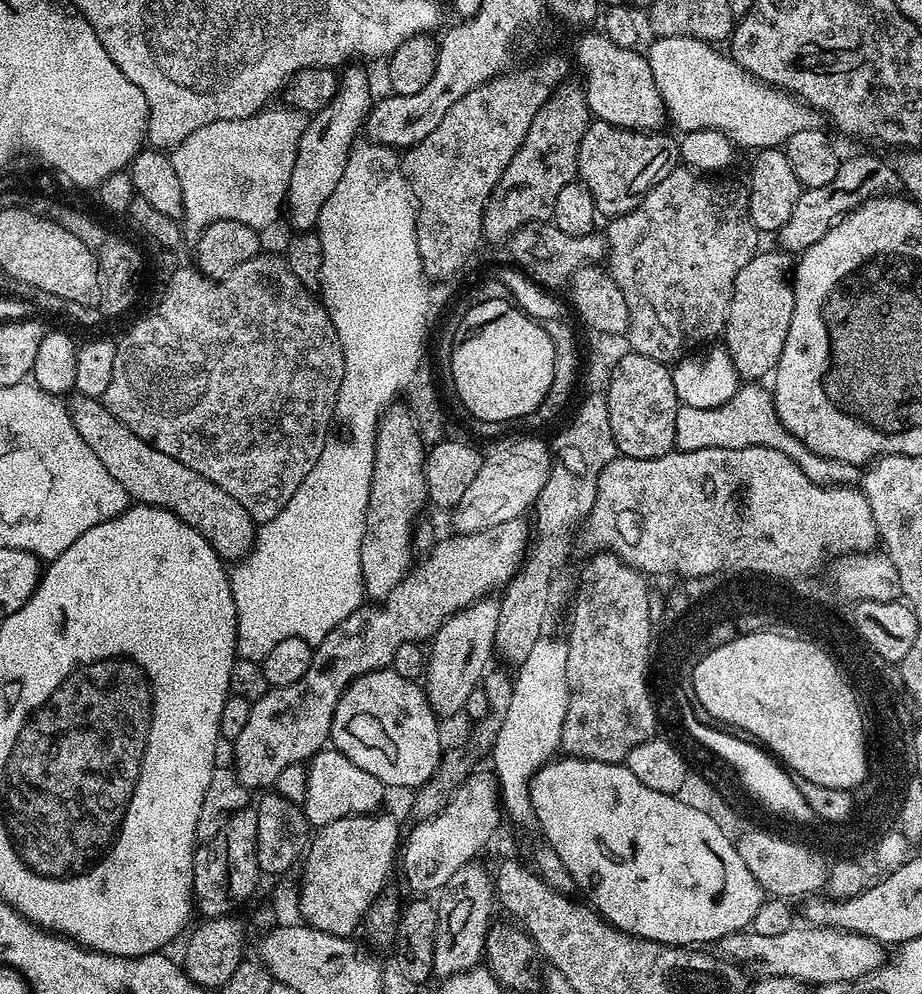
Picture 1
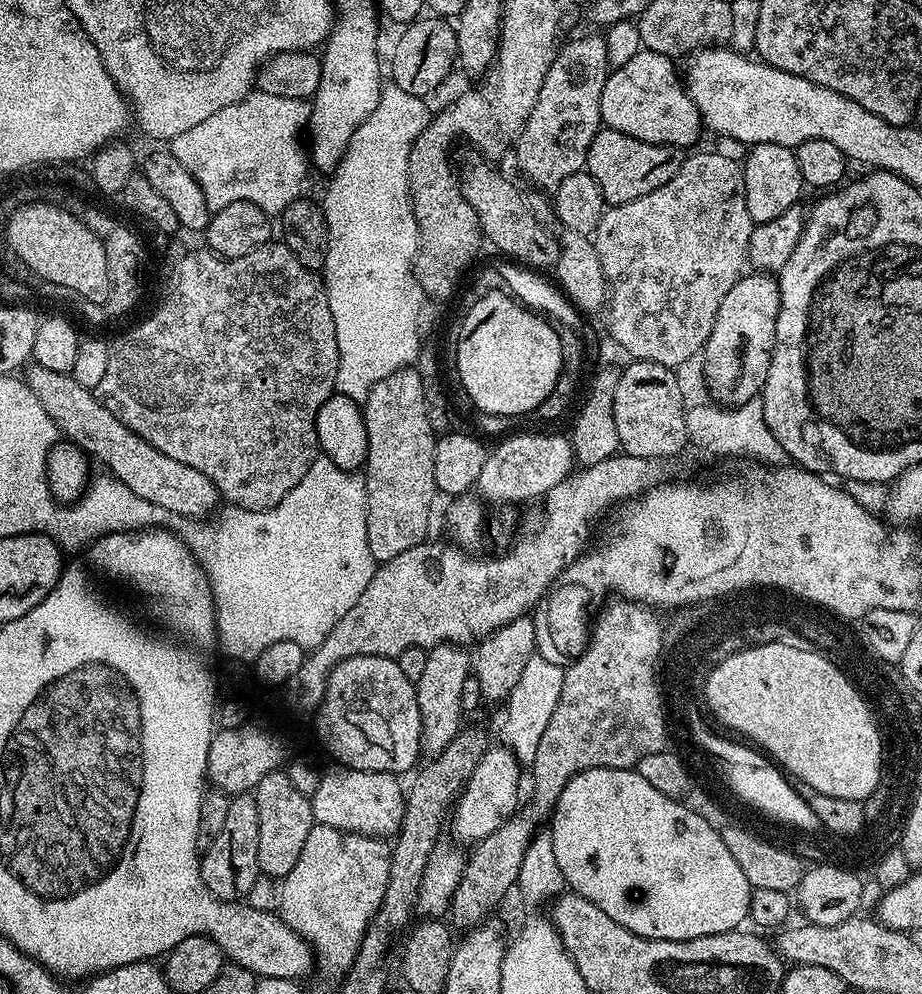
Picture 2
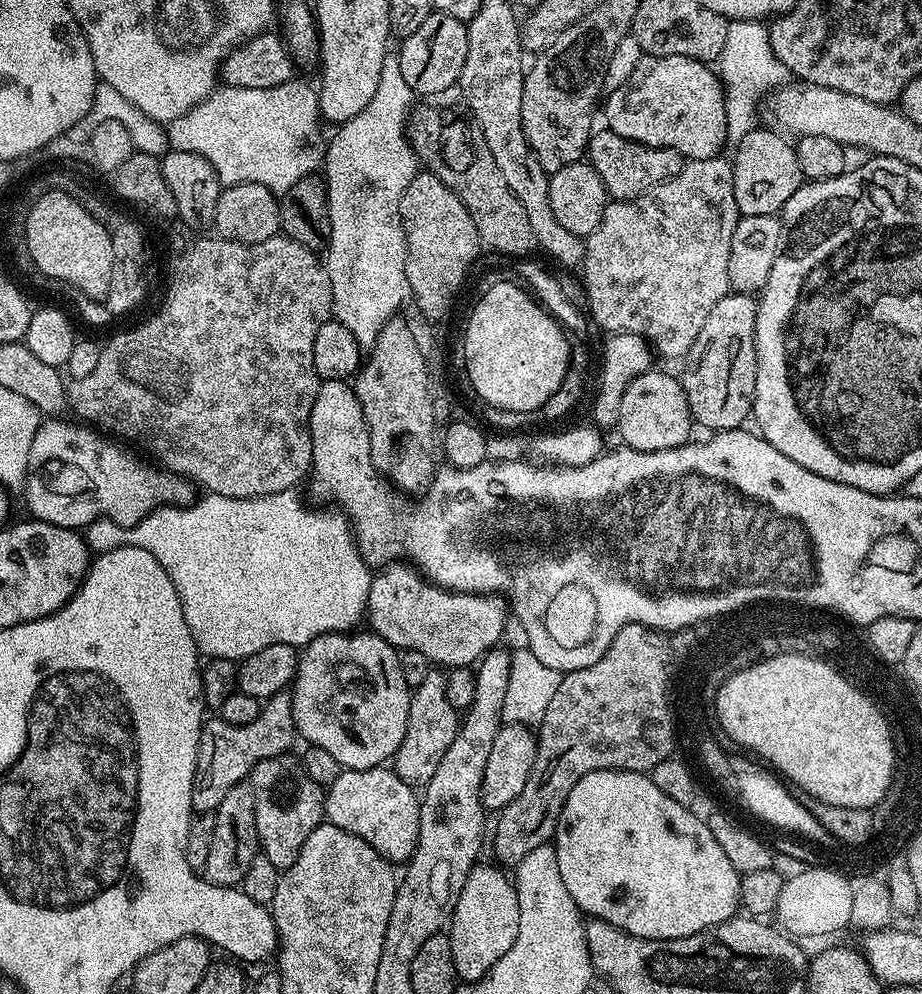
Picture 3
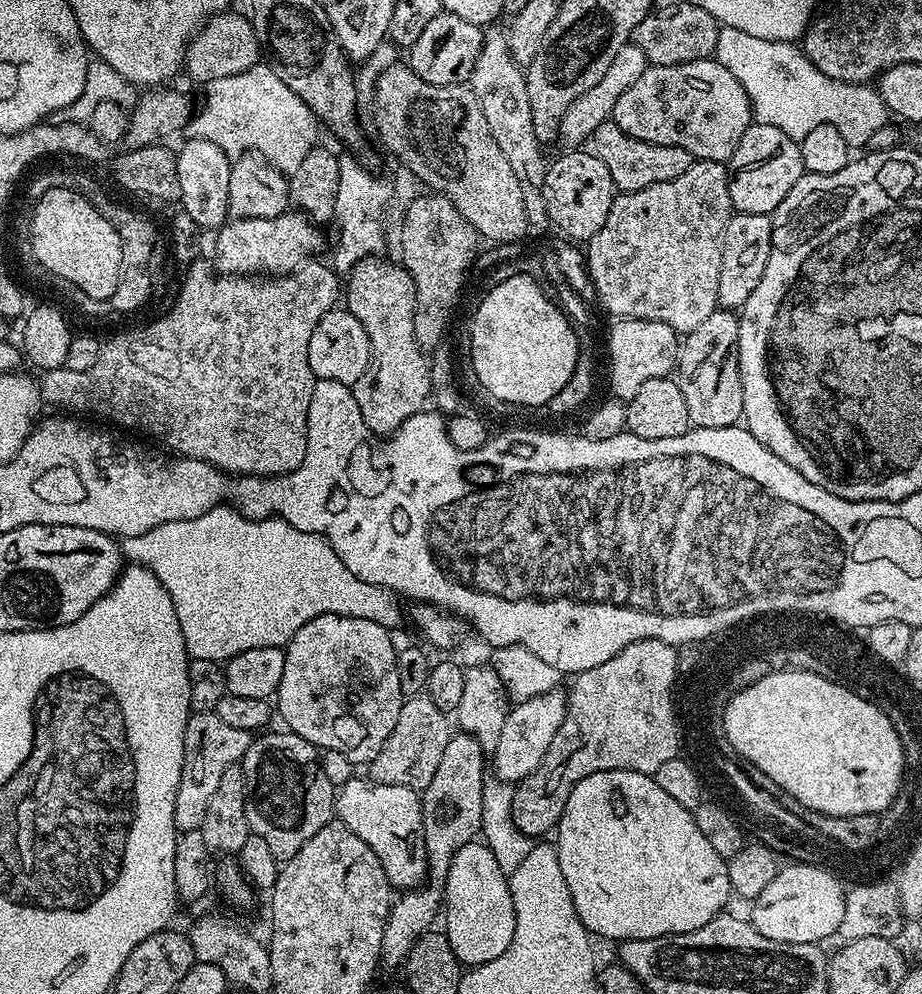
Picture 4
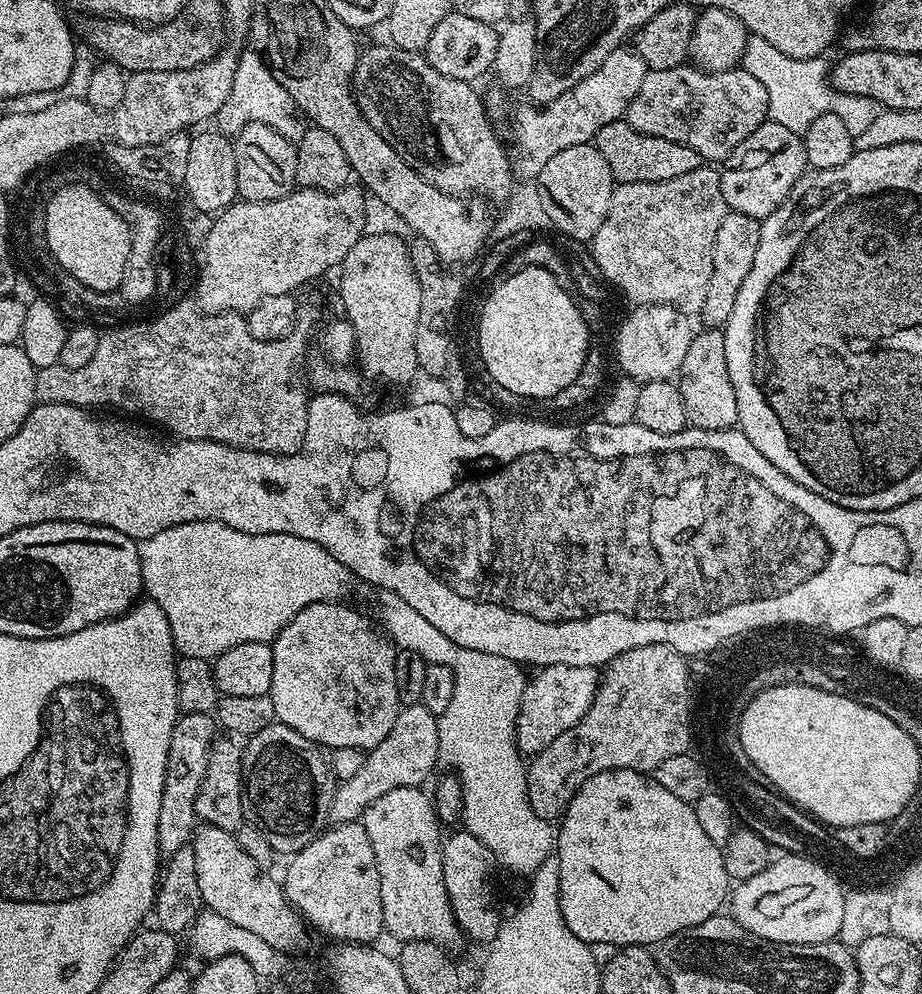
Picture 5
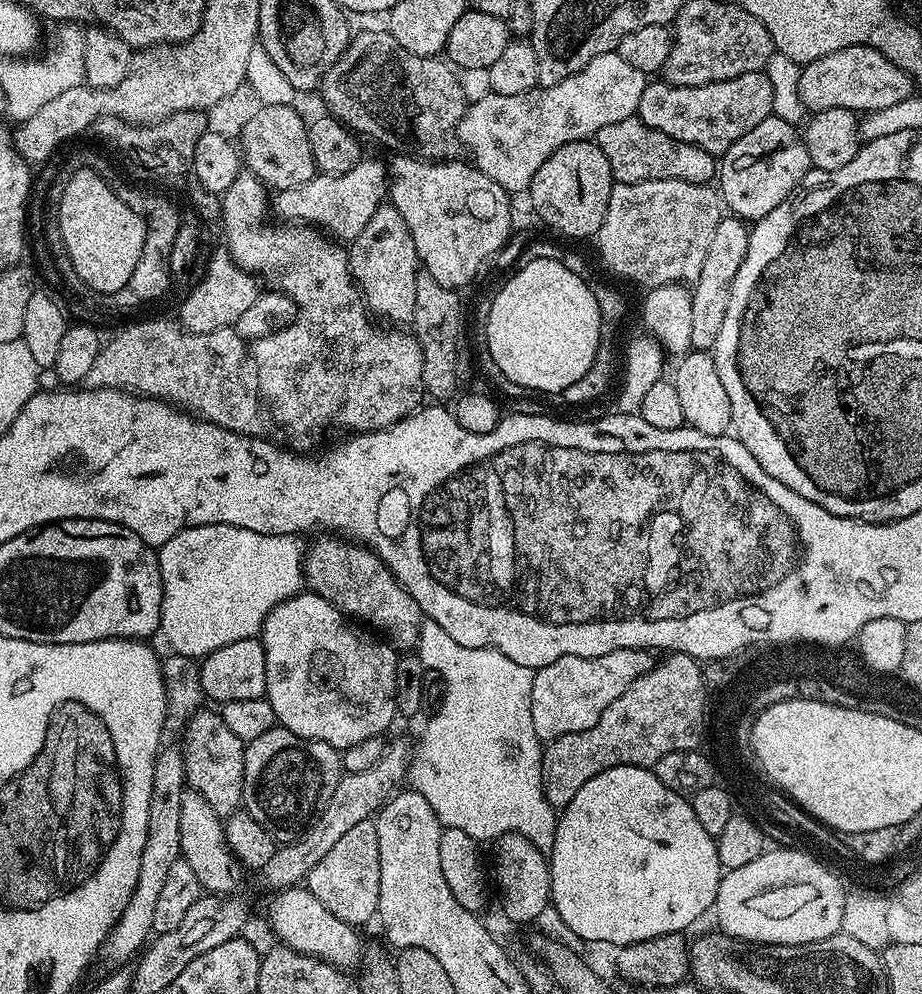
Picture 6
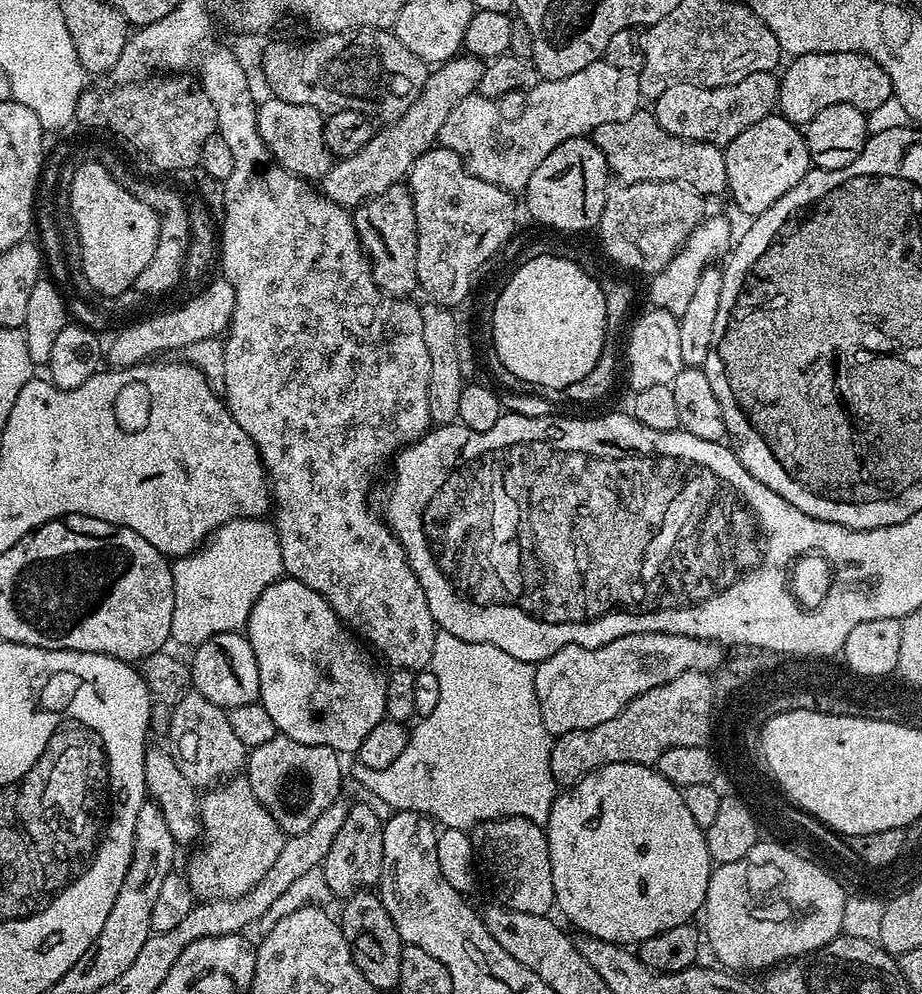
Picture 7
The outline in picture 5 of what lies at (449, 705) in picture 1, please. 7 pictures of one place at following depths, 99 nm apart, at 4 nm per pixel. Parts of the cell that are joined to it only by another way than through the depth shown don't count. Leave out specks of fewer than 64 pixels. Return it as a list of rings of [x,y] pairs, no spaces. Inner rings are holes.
[[[409,704],[401,707],[399,714],[394,718],[394,726],[378,746],[367,749],[364,761],[358,774],[349,780],[341,780],[336,785],[336,792],[330,802],[329,821],[333,825],[350,824],[359,821],[364,811],[382,794],[390,794],[390,790],[399,788],[418,788],[425,782],[424,779],[436,768],[436,760],[441,759],[438,717],[430,714],[424,704]]]

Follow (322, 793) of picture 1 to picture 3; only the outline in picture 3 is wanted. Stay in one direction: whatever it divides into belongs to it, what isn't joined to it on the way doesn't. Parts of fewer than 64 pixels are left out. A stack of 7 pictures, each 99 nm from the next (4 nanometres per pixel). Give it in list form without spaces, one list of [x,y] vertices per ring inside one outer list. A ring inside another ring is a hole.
[[[391,767],[349,768],[341,771],[340,776],[326,789],[324,815],[327,823],[362,838],[362,842],[366,842],[379,856],[383,856],[393,865],[400,866],[412,859],[418,842],[420,800],[414,789],[402,782],[402,778],[398,778],[398,774]]]

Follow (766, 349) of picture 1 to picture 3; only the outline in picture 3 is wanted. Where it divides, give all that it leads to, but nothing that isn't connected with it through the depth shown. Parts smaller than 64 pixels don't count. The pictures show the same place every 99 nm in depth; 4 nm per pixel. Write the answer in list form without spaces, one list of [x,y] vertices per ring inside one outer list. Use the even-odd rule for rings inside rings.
[[[729,291],[714,305],[706,323],[694,338],[686,357],[682,383],[690,414],[697,425],[712,428],[713,433],[730,432],[741,427],[744,419],[752,416],[752,403],[756,393],[756,329],[755,295]]]

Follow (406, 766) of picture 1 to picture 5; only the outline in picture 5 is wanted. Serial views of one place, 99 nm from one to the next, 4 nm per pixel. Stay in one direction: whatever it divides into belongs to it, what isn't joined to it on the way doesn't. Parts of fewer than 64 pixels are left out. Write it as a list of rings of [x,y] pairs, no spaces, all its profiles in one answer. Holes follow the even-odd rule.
[[[330,600],[314,602],[310,606],[306,606],[306,610],[298,610],[298,614],[294,614],[294,618],[290,622],[286,622],[286,626],[282,626],[282,630],[271,643],[272,653],[274,654],[274,678],[270,678],[268,695],[272,697],[274,702],[274,714],[277,721],[298,730],[298,734],[302,734],[308,740],[313,740],[315,744],[319,744],[328,750],[342,746],[354,746],[367,750],[378,746],[378,742],[382,742],[382,738],[386,738],[386,734],[390,734],[390,730],[394,726],[394,718],[399,714],[402,707],[398,698],[398,686],[394,686],[394,658],[397,649],[391,639],[379,627],[376,627],[377,629],[372,628],[370,617],[363,616],[358,609],[347,608],[346,605],[347,603],[344,602]]]

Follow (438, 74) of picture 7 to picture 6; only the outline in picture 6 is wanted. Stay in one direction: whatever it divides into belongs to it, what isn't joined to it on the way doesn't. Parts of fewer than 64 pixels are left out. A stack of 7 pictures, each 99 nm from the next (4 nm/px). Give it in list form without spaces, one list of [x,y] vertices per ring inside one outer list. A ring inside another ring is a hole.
[[[361,159],[359,164],[346,170],[341,176],[326,176],[317,174],[310,182],[302,182],[302,186],[290,186],[290,190],[276,192],[274,196],[274,212],[281,216],[284,222],[295,222],[305,226],[315,226],[323,230],[329,237],[340,242],[351,242],[362,230],[366,230],[366,222],[374,218],[381,204],[385,203],[388,194],[388,177],[385,165],[376,160]]]

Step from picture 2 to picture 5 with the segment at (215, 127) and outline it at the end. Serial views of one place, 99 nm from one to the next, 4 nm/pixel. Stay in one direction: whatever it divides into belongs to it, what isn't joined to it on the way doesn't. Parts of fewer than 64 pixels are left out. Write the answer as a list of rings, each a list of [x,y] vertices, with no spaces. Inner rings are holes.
[[[248,50],[245,56],[239,57],[234,86],[230,90],[226,102],[220,108],[219,120],[219,131],[225,134],[240,132],[248,124],[265,124],[278,130],[278,134],[289,138],[299,138],[304,135],[306,127],[295,102],[290,98],[290,94],[284,89],[282,82],[278,82],[278,78],[268,67],[263,55],[256,50]]]

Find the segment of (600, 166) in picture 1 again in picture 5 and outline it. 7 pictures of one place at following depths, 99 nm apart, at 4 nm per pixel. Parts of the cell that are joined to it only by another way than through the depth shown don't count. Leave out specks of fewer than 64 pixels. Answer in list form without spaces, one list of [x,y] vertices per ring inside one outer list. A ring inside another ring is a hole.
[[[627,119],[602,126],[594,143],[602,158],[606,158],[606,166],[610,166],[610,174],[616,184],[666,182],[670,178],[682,178],[682,174],[690,174],[690,170],[698,170],[702,166],[698,150],[690,150],[690,146],[682,146],[682,142],[666,142],[666,138],[642,134],[634,130]]]

